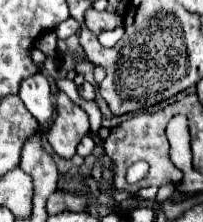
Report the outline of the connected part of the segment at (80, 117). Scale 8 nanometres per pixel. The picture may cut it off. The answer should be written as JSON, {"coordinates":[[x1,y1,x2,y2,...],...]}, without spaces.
{"coordinates":[[58,92,56,96,56,110,58,116,50,124,46,140,60,158,72,158,76,154,78,142,90,130,88,114,78,104,74,104,64,92]]}

